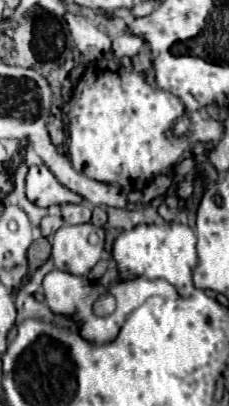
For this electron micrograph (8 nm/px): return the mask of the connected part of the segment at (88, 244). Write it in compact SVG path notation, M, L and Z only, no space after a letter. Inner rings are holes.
M63 224L51 240L51 258L57 268L87 276L105 248L105 230L93 224Z

